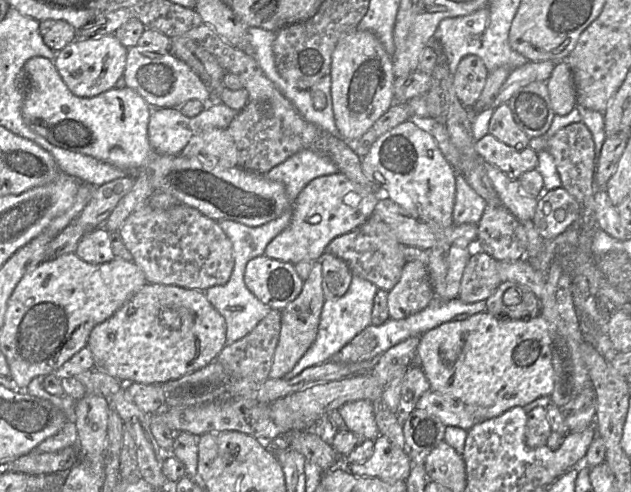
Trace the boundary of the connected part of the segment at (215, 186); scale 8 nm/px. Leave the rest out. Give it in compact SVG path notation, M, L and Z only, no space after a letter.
M44 57L29 59L24 70L29 79L22 106L24 122L33 132L45 138L52 145L93 157L124 170L144 171L150 174L155 192L170 194L180 204L192 207L215 221L232 220L256 227L276 219L287 209L288 199L284 185L281 182L265 178L263 174L247 171L238 166L232 168L209 167L197 159L182 157L179 154L162 155L154 151L148 138L151 108L134 90L124 86L112 88L95 97L81 98L75 96L68 89L55 65Z

